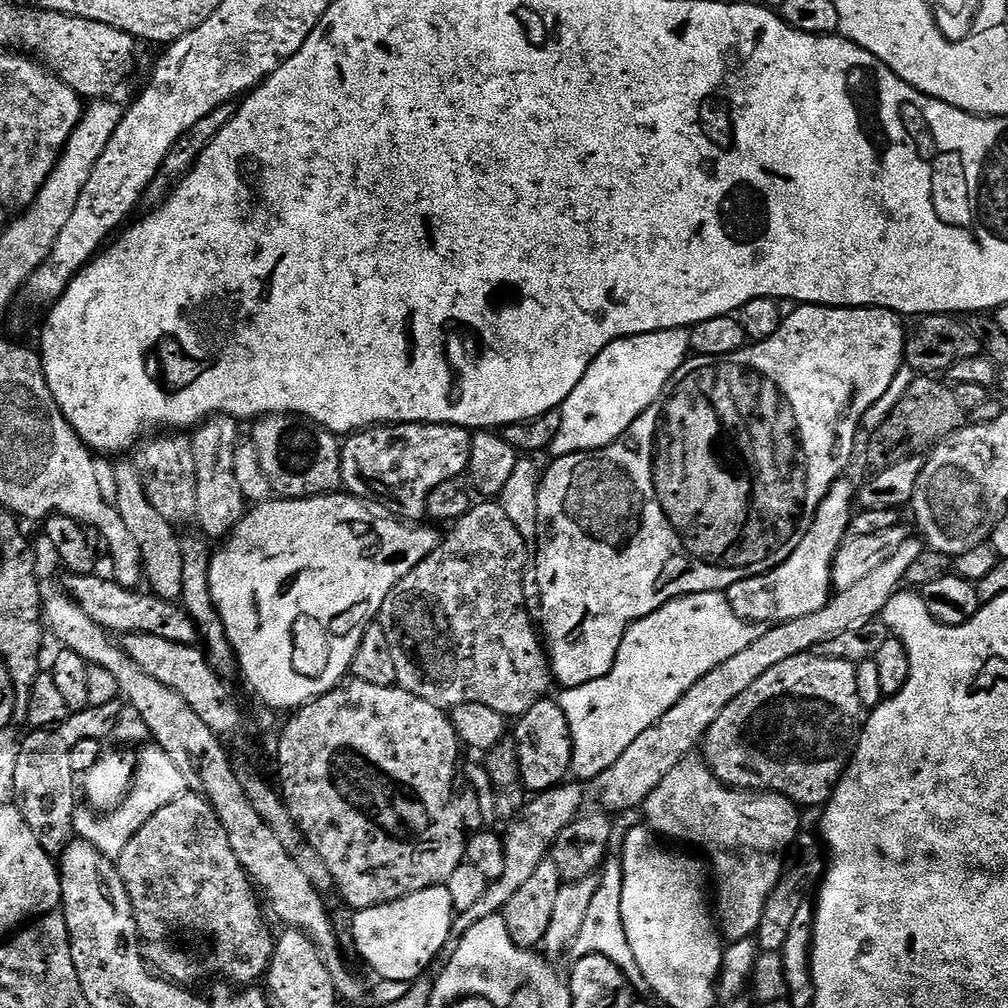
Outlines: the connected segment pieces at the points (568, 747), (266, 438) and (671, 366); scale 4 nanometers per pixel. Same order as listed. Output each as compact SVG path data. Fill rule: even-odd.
M555 699L534 702L526 714L515 721L514 735L518 742L518 766L522 766L522 782L529 793L539 794L558 788L569 779L572 770L572 735L570 722Z
M295 414L266 416L257 419L251 428L250 439L258 450L262 470L265 471L266 478L269 479L272 491L277 497L286 500L305 500L311 496L327 496L341 487L342 444L337 433L316 424L306 416Z
M687 328L658 330L654 334L627 336L610 342L586 370L582 382L564 399L559 411L562 430L550 449L553 457L607 448L664 393L673 374L689 359L690 331Z

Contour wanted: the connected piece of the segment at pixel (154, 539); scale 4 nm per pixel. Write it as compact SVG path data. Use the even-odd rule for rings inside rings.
M135 463L115 465L111 471L118 482L118 498L114 506L118 514L122 514L122 522L126 522L130 534L138 538L147 587L153 596L179 601L182 594L182 536L181 533L176 533L179 532L177 525L166 522L166 518L154 510L150 498L146 498L146 490L142 490L142 478Z

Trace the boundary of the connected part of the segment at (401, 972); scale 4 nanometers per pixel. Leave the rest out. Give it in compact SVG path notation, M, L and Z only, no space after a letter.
M439 884L426 890L418 890L389 904L359 909L351 917L350 933L352 932L352 940L356 943L357 954L382 979L416 982L435 962L436 955L444 947L449 947L453 939L452 922L455 912L454 902L450 902L450 890Z

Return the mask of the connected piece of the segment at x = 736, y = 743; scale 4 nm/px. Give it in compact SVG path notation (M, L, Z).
M803 652L794 658L786 658L786 662L778 662L778 666L774 666L774 670L766 670L766 674L762 674L762 678L758 678L758 682L754 682L754 686L742 690L742 694L738 694L738 698L734 698L734 702L730 702L730 706L726 706L726 710L722 710L722 714L718 714L718 718L704 735L702 758L720 782L730 788L754 792L777 792L779 796L785 796L787 800L791 800L797 806L805 804L808 808L817 807L816 809L819 809L827 804L828 799L832 796L832 791L836 789L836 783L840 781L840 777L851 764L852 755L856 753L856 747L860 741L860 735L864 732L865 719L866 709L858 698L856 665L838 658L822 658L812 652Z

